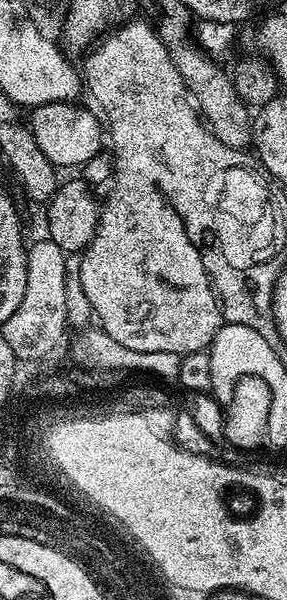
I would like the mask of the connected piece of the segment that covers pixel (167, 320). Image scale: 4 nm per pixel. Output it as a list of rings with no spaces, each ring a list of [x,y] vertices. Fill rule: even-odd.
[[[128,20],[114,27],[106,36],[100,37],[94,43],[90,53],[86,55],[86,58],[88,57],[87,63],[81,66],[82,73],[85,75],[86,89],[88,91],[91,89],[91,94],[95,97],[96,104],[94,103],[94,105],[101,111],[102,117],[109,127],[109,142],[110,145],[112,142],[116,146],[116,150],[115,183],[111,186],[111,195],[108,196],[107,202],[105,198],[102,203],[99,211],[97,232],[93,236],[93,240],[86,250],[82,251],[81,257],[78,259],[78,261],[80,260],[79,286],[83,289],[83,294],[87,297],[92,312],[99,317],[98,325],[106,334],[113,336],[113,340],[117,340],[117,344],[125,344],[125,348],[133,348],[133,352],[173,352],[180,356],[188,356],[199,351],[206,351],[210,347],[213,336],[224,323],[223,311],[219,309],[219,297],[215,295],[215,290],[211,287],[211,277],[207,275],[201,256],[197,256],[199,248],[193,244],[193,240],[187,238],[185,232],[185,208],[187,202],[183,202],[183,206],[173,208],[171,198],[195,198],[195,194],[199,194],[199,182],[207,182],[207,176],[211,170],[220,169],[224,165],[248,163],[249,154],[247,150],[228,148],[226,144],[221,144],[221,140],[217,140],[217,136],[211,134],[210,129],[197,113],[196,107],[188,95],[187,88],[181,80],[181,72],[177,72],[177,68],[165,48],[165,44],[159,39],[159,34],[155,31],[154,26],[147,20],[142,20],[143,22],[135,21]],[[154,250],[168,250],[171,254],[183,250],[183,262],[177,263],[176,266],[155,266],[154,260],[147,258],[147,254],[153,253]]]

